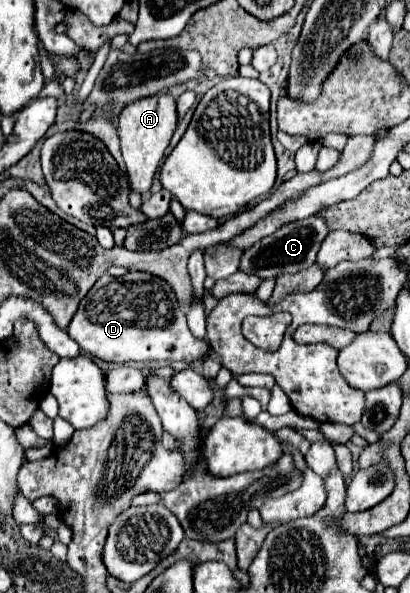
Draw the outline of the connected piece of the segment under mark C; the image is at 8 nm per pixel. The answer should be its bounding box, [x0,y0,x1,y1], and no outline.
[239,214,331,278]

